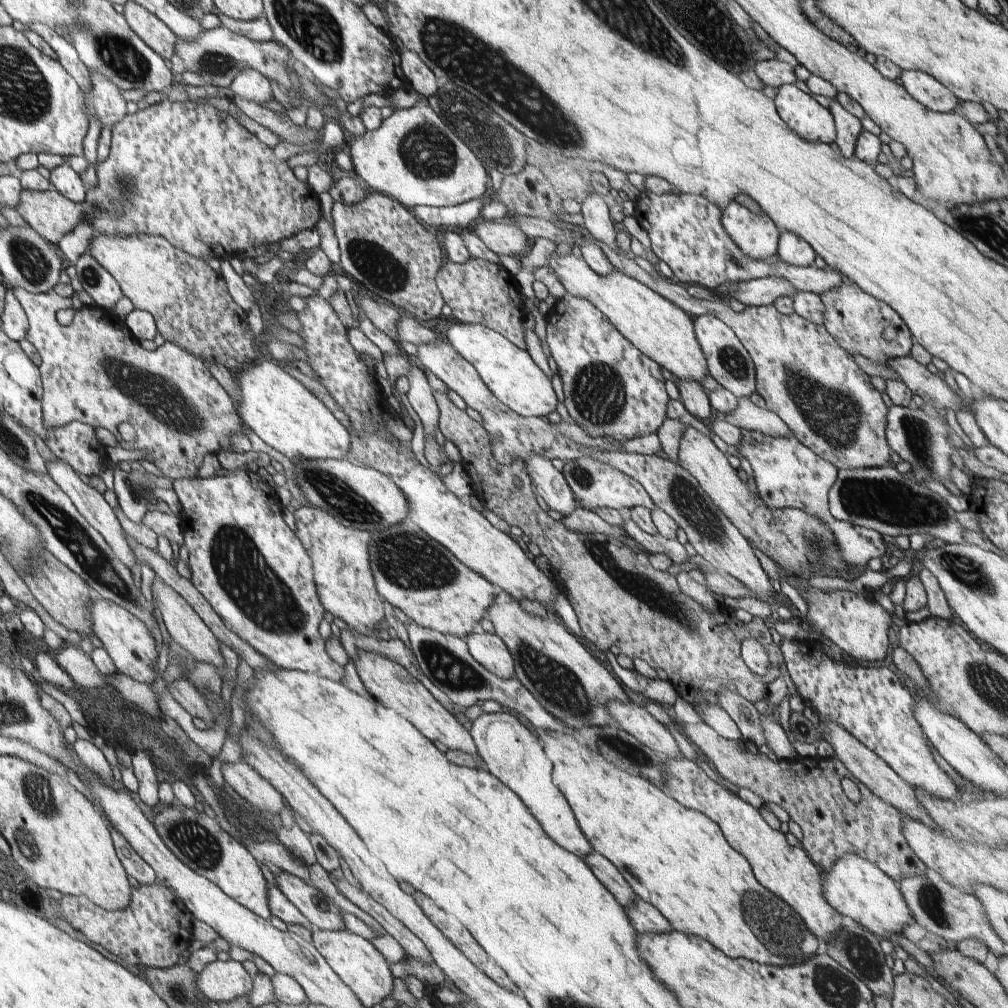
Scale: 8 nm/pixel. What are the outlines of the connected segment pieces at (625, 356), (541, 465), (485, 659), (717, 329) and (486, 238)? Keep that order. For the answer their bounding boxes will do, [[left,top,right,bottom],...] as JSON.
[[546,294,670,443],[524,454,577,517],[466,632,516,678],[693,315,757,398],[471,220,533,255]]

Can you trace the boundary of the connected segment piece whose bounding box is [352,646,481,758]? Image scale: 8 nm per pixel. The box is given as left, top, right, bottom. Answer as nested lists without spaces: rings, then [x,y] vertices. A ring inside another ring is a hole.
[[[358,646],[358,656],[352,659],[356,671],[362,684],[372,698],[376,698],[378,702],[385,708],[393,709],[410,724],[416,726],[418,730],[430,741],[440,741],[442,744],[452,750],[460,750],[481,758],[478,753],[476,742],[468,730],[458,722],[455,718],[430,694],[428,690],[418,681],[406,668],[403,668],[397,661],[388,660],[376,652],[368,652],[365,649],[360,649]]]

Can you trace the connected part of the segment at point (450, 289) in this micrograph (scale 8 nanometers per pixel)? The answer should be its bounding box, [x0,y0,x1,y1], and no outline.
[436,258,526,349]

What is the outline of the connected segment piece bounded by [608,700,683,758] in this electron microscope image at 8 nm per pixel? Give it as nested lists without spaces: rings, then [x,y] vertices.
[[[614,700],[608,706],[615,724],[636,738],[638,742],[669,758],[683,756],[676,740],[666,729],[666,726],[662,722],[658,722],[645,708],[632,701],[618,702],[618,700]]]

